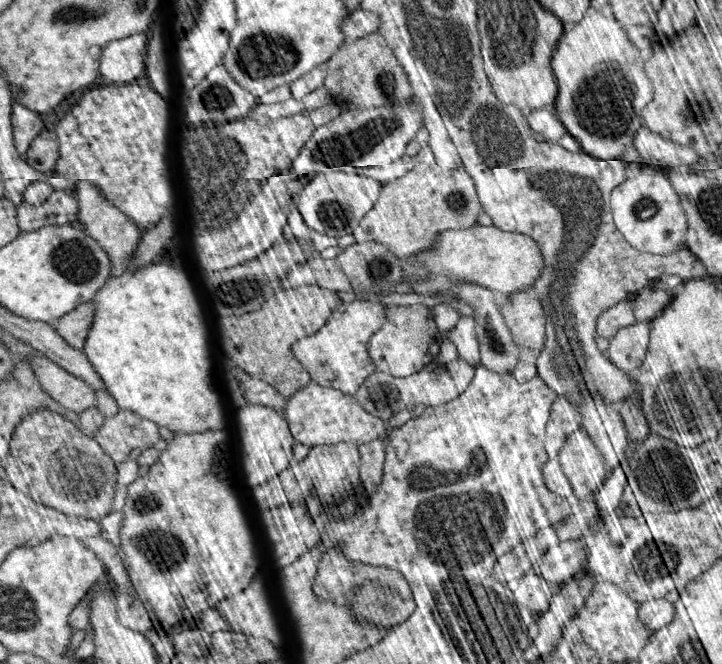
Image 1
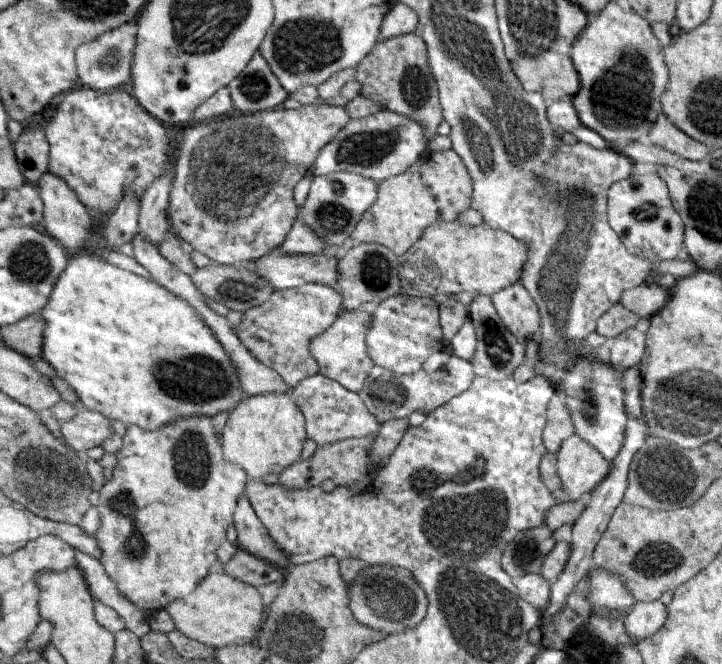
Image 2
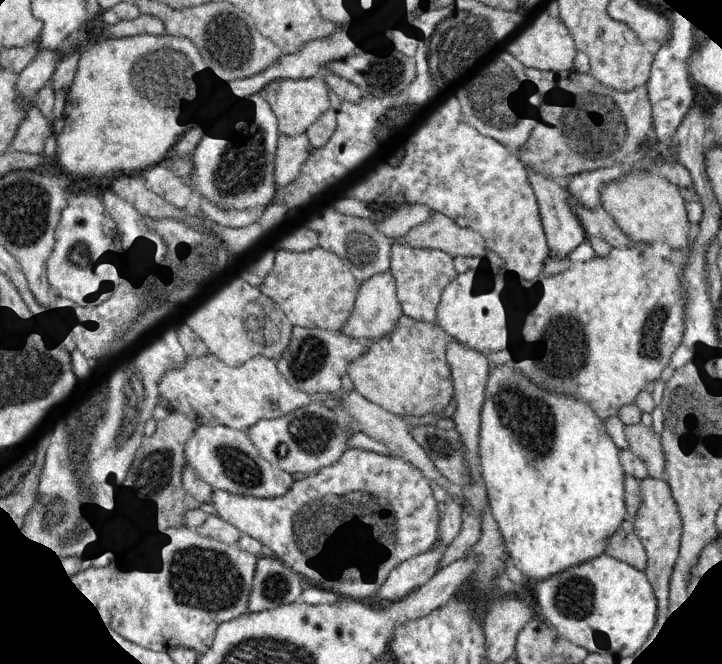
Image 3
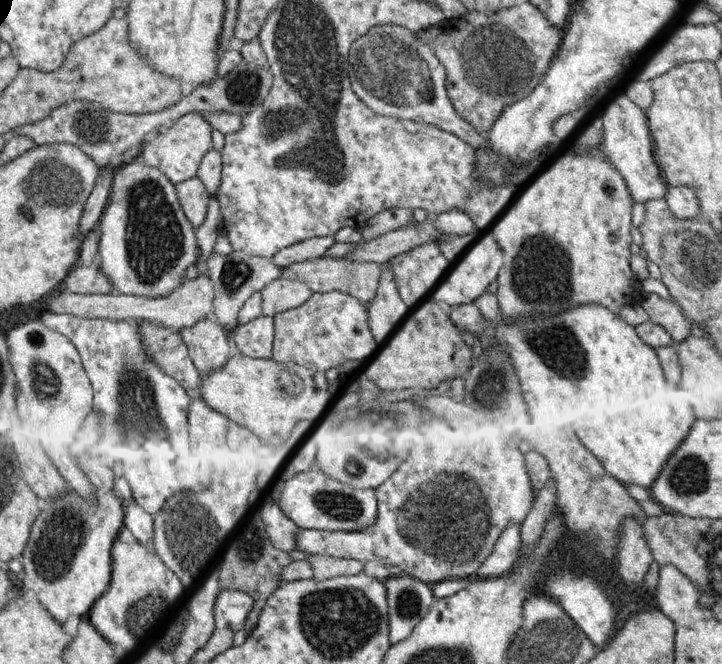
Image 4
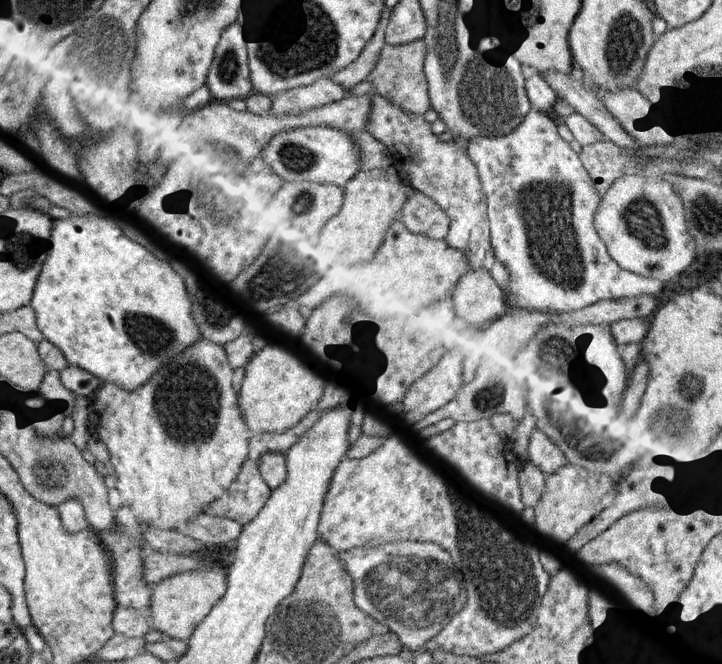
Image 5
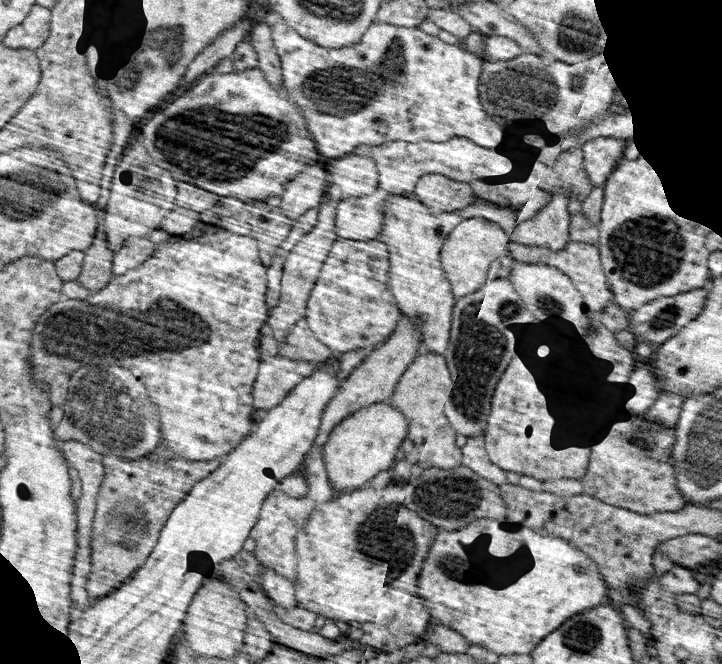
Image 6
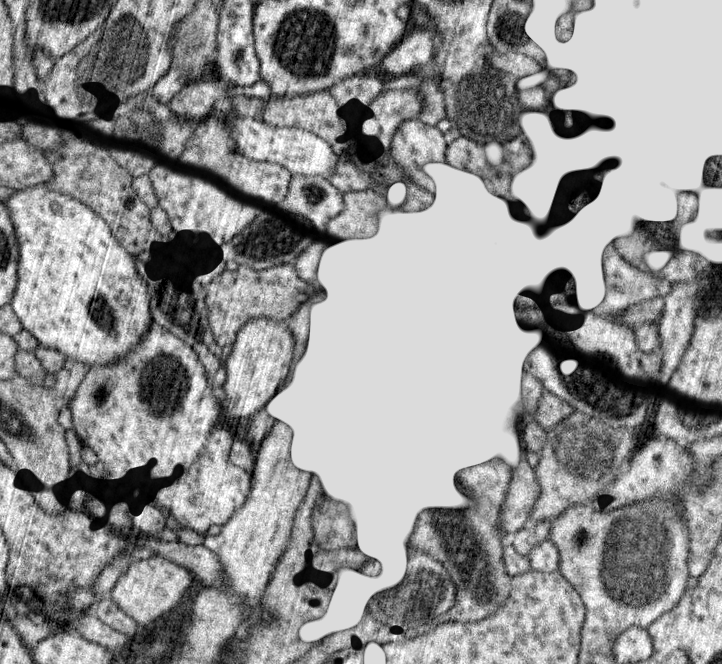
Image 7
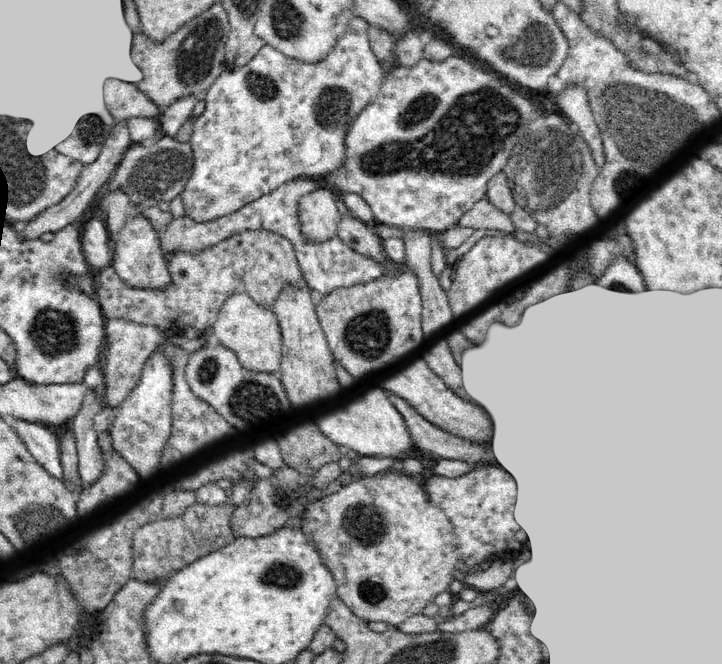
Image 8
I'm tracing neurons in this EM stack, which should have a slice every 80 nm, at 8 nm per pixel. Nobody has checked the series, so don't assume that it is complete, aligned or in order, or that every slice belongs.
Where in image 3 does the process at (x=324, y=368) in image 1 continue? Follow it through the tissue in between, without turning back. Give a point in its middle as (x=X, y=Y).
(x=377, y=309)

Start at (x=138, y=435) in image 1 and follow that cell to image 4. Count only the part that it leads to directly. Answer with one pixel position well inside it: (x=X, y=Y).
(x=666, y=311)

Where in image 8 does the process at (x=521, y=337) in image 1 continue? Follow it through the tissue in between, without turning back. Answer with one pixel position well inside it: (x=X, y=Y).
(x=320, y=215)

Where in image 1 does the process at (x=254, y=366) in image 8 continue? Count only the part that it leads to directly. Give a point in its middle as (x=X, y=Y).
(x=437, y=195)

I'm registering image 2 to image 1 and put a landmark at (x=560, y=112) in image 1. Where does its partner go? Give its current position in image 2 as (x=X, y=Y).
(x=580, y=110)

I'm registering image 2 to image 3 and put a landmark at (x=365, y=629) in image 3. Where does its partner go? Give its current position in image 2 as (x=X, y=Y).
(x=160, y=104)

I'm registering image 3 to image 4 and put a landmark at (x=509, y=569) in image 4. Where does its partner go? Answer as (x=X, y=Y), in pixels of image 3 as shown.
(x=379, y=611)

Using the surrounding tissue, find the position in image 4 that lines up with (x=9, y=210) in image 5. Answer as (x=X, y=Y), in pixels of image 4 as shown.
(x=701, y=520)

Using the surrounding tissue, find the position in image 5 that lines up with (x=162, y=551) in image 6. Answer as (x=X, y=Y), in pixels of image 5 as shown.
(x=259, y=614)

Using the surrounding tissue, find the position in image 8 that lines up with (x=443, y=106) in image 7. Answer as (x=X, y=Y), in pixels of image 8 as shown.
(x=147, y=211)

